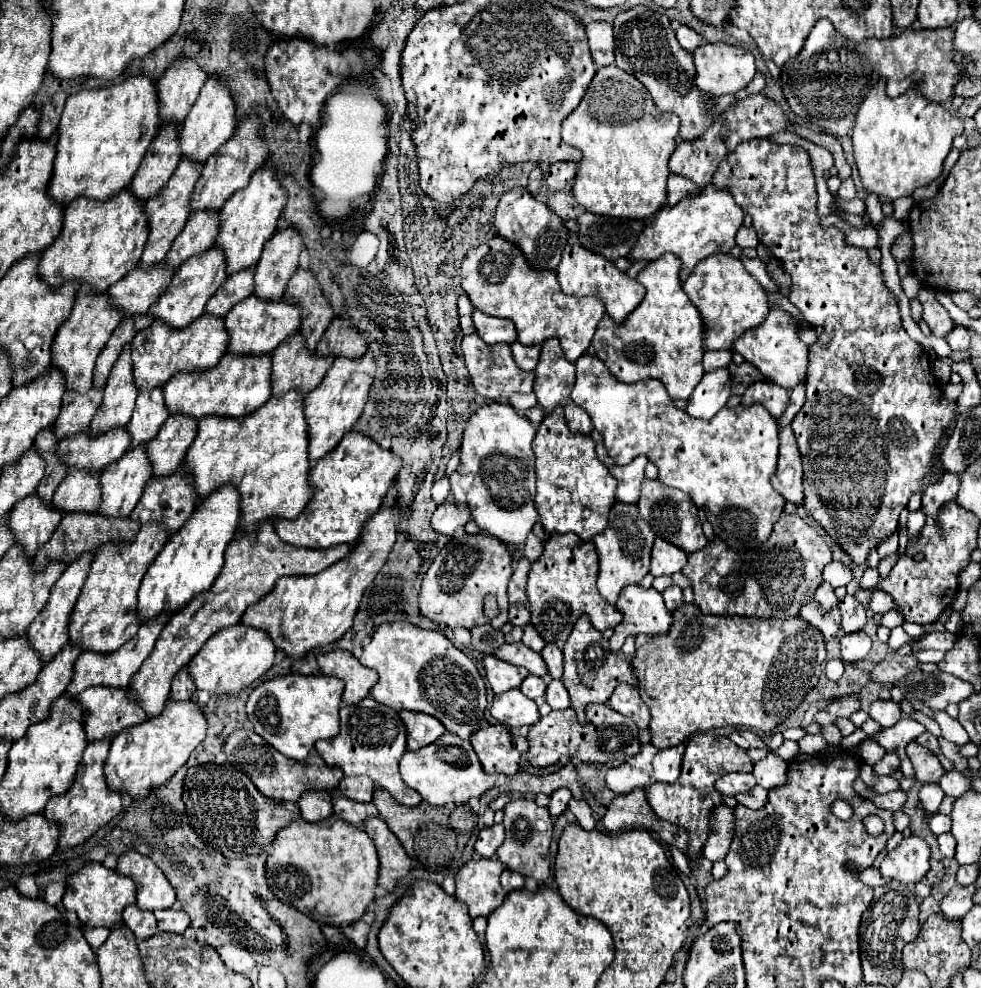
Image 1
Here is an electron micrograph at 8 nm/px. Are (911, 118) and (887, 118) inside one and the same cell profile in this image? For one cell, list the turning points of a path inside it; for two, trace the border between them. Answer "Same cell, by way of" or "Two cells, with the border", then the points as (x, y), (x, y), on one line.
Same cell, by way of (899, 123)

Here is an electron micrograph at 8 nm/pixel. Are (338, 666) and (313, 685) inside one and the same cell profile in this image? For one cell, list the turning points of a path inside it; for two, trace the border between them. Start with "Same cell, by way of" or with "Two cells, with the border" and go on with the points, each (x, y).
Two cells, with the border (323, 675), (334, 676), (335, 678), (341, 679), (345, 683), (345, 689), (342, 697), (343, 704)

